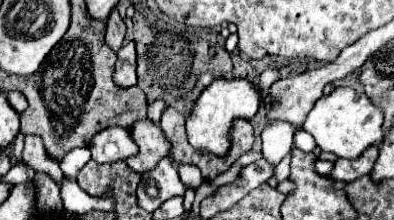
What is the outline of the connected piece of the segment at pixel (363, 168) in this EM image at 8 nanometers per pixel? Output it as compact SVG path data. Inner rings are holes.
M369 147L363 151L361 157L357 159L337 159L333 165L333 171L325 177L331 177L335 181L345 181L351 183L363 175L369 175L373 169L373 163L377 159L377 147Z

